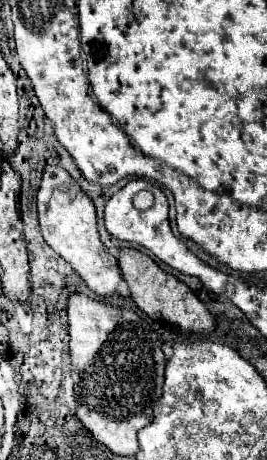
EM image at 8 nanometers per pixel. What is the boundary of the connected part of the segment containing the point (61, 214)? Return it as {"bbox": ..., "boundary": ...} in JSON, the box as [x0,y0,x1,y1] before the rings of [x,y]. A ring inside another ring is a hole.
{"bbox":[38,166,122,296],"boundary":[[[46,166],[44,170],[38,190],[38,218],[42,236],[48,246],[74,268],[74,272],[88,284],[94,294],[114,296],[118,292],[118,284],[122,280],[120,266],[98,238],[94,204],[62,166]]]}

